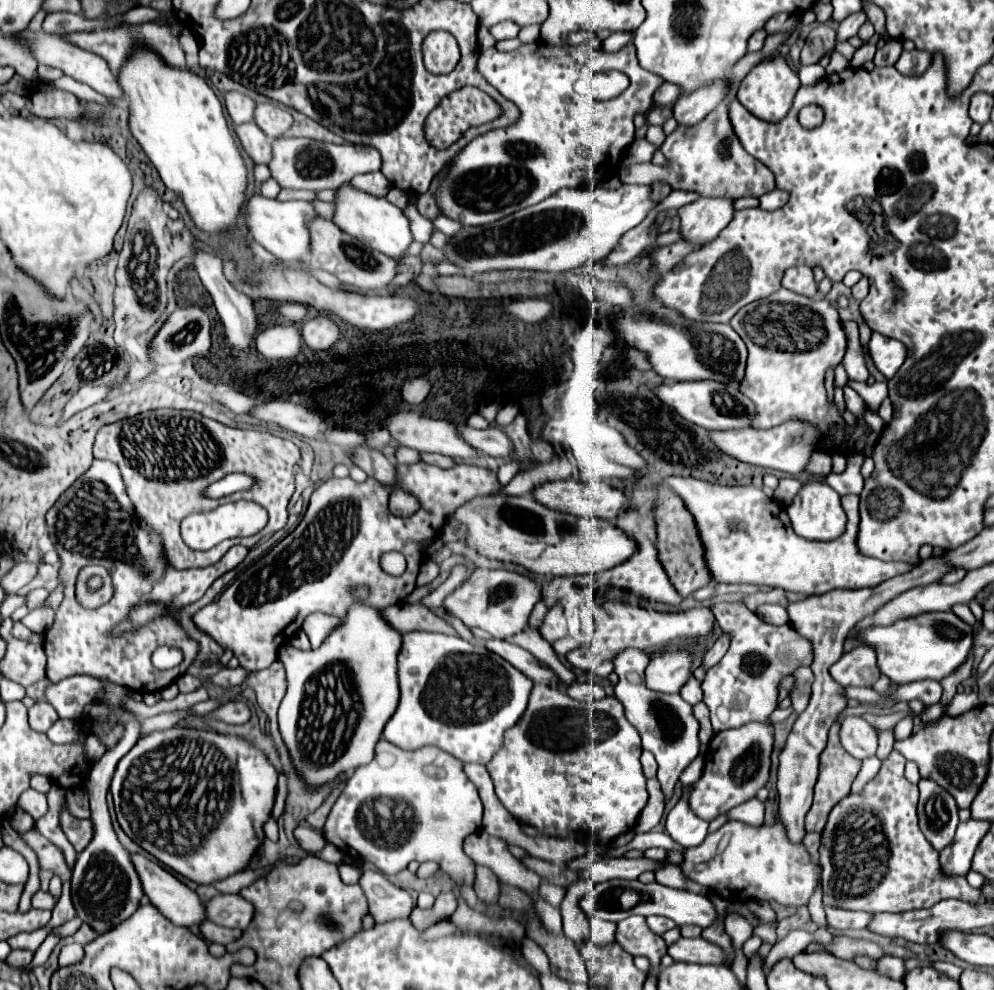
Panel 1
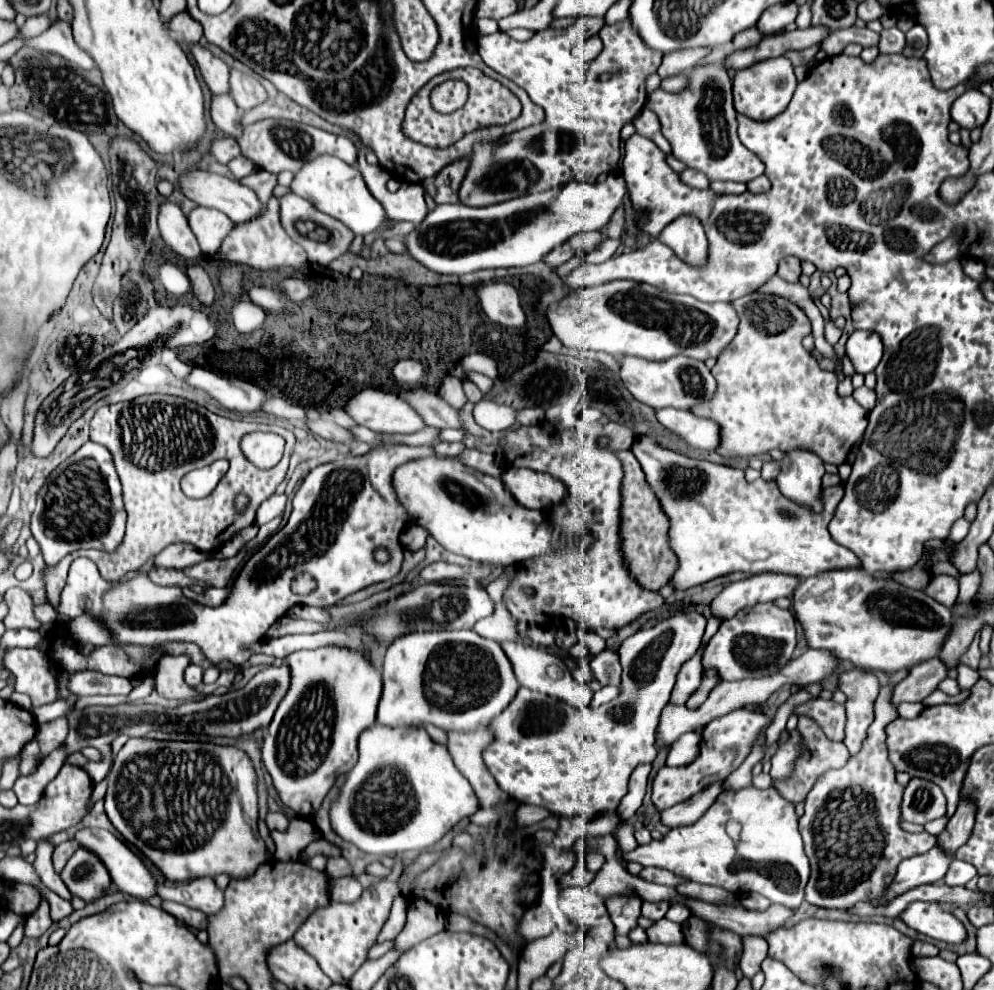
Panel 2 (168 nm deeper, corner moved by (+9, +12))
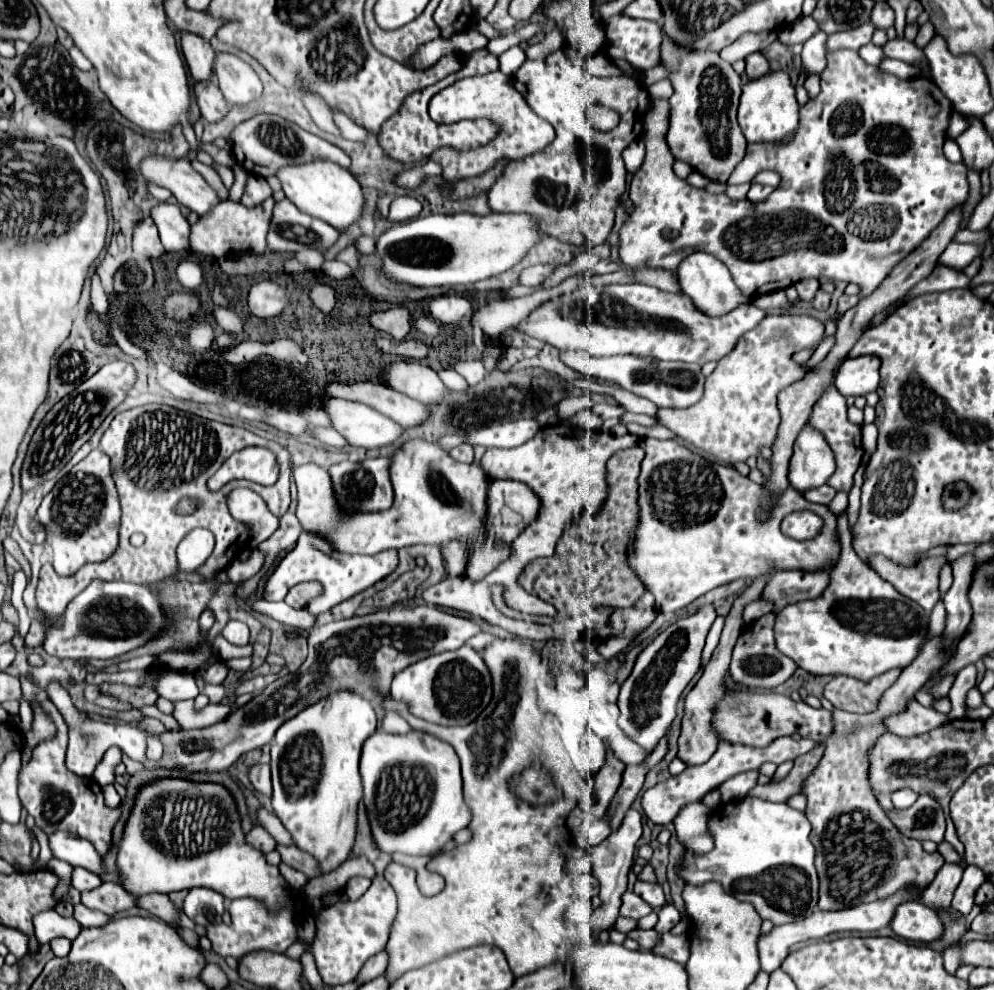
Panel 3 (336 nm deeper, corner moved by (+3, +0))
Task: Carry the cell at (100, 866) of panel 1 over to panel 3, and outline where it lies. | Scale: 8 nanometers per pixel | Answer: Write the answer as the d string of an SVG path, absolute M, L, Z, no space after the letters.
M75 868L73 870L73 886L79 892L91 892L101 886L101 878L93 872L87 872L85 868Z

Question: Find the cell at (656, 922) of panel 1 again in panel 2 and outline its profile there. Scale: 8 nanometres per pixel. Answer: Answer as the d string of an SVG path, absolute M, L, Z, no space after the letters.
M661 900L661 902L643 902L643 916L649 920L659 920L665 916L665 912L669 910L669 902Z

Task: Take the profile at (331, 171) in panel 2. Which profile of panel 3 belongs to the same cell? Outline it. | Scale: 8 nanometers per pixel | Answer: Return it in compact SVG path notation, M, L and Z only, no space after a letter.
M317 160L311 164L301 164L301 166L291 166L291 168L281 168L277 178L283 184L283 192L285 196L305 214L319 218L327 224L331 224L337 230L349 230L349 226L353 226L355 222L361 220L363 210L365 210L365 198L363 198L363 190L361 184L357 182L357 178L327 160Z

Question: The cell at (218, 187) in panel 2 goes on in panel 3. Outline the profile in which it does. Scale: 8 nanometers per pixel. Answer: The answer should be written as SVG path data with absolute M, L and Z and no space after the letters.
M149 156L141 162L141 172L149 182L155 182L171 190L179 204L187 206L191 212L197 212L199 216L209 214L219 202L215 190L189 164L189 160Z

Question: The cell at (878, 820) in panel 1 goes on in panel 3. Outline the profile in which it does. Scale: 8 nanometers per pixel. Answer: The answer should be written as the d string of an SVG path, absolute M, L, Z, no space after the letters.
M945 636L931 638L919 656L909 664L897 682L883 694L879 708L871 714L849 714L833 710L835 730L825 742L825 756L815 772L805 780L803 794L807 796L807 818L811 822L811 844L815 846L815 866L819 874L819 908L845 910L877 898L893 894L897 888L917 882L927 886L943 866L939 852L925 852L921 842L901 836L895 824L877 802L869 782L869 750L881 734L887 732L885 718L901 714L915 692L941 668L953 644Z

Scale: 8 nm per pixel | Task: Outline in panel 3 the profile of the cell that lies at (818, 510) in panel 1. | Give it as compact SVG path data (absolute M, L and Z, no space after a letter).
M805 426L795 440L793 456L789 460L791 488L805 494L807 490L827 484L833 472L835 458L825 438L817 430Z

